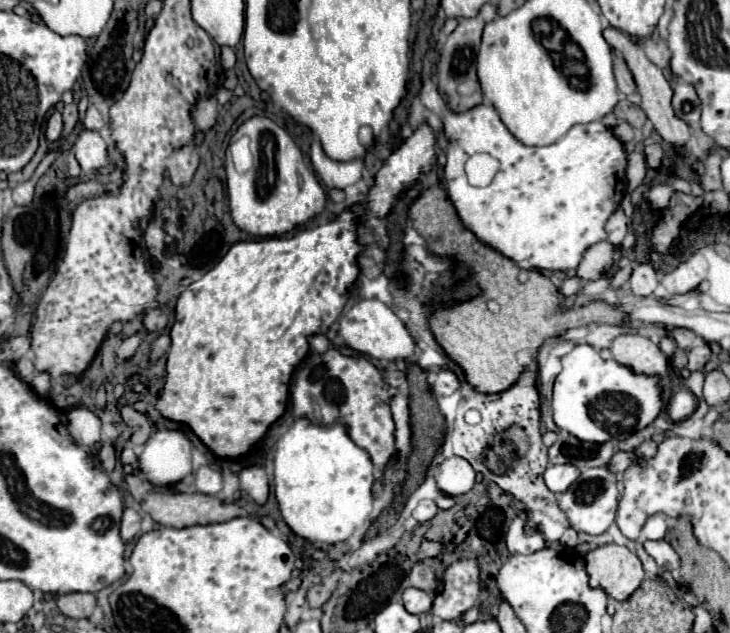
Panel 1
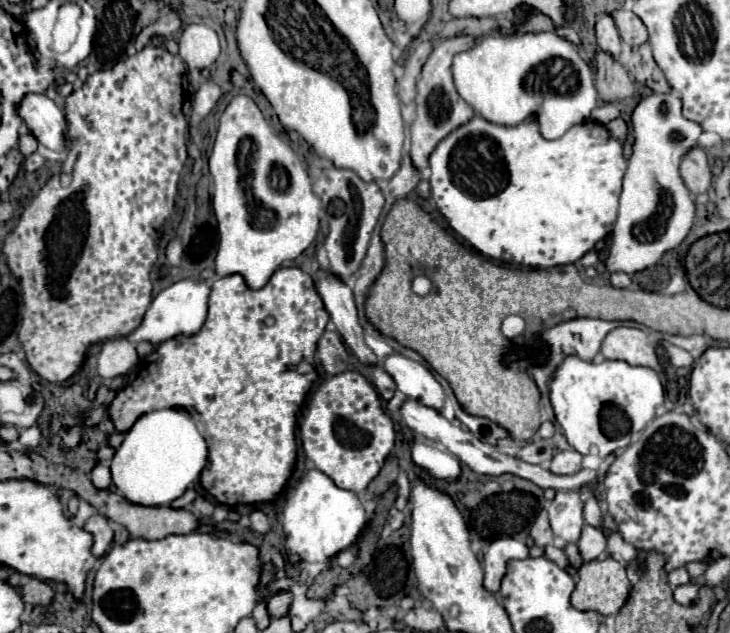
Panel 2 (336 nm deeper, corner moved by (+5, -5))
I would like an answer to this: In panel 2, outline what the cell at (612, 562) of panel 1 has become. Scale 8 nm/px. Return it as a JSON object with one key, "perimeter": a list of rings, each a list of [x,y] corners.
{"perimeter":[[[612,558],[582,564],[578,576],[572,594],[572,606],[578,610],[594,610],[602,616],[610,616],[624,606],[630,594],[626,568]]]}

